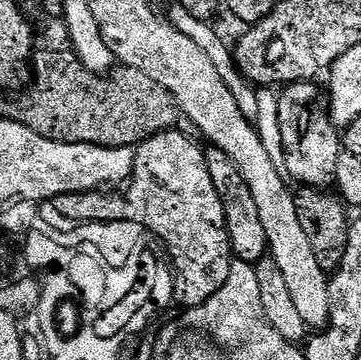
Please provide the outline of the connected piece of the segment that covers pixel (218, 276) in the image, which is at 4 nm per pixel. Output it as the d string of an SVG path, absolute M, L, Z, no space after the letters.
M165 130L157 136L144 140L136 148L136 169L132 171L132 179L127 181L124 190L124 196L115 196L112 193L115 191L112 190L71 192L54 197L50 204L51 207L56 207L58 215L72 220L68 222L76 226L97 222L109 224L119 220L145 224L160 238L167 255L174 261L175 299L189 308L201 305L206 299L212 298L226 282L234 257L224 207L218 198L218 190L214 190L214 178L210 178L210 170L206 166L205 149L203 147L200 149L190 137L183 136L180 130Z

